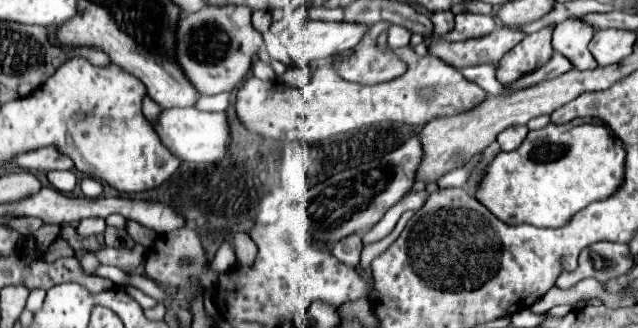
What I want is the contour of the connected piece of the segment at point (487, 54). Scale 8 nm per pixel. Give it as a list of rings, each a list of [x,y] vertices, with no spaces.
[[[496,27],[490,35],[468,39],[464,43],[450,43],[450,41],[436,41],[430,47],[430,53],[446,61],[456,69],[464,69],[470,65],[494,63],[502,59],[504,53],[514,49],[524,39],[524,33],[508,27]]]

